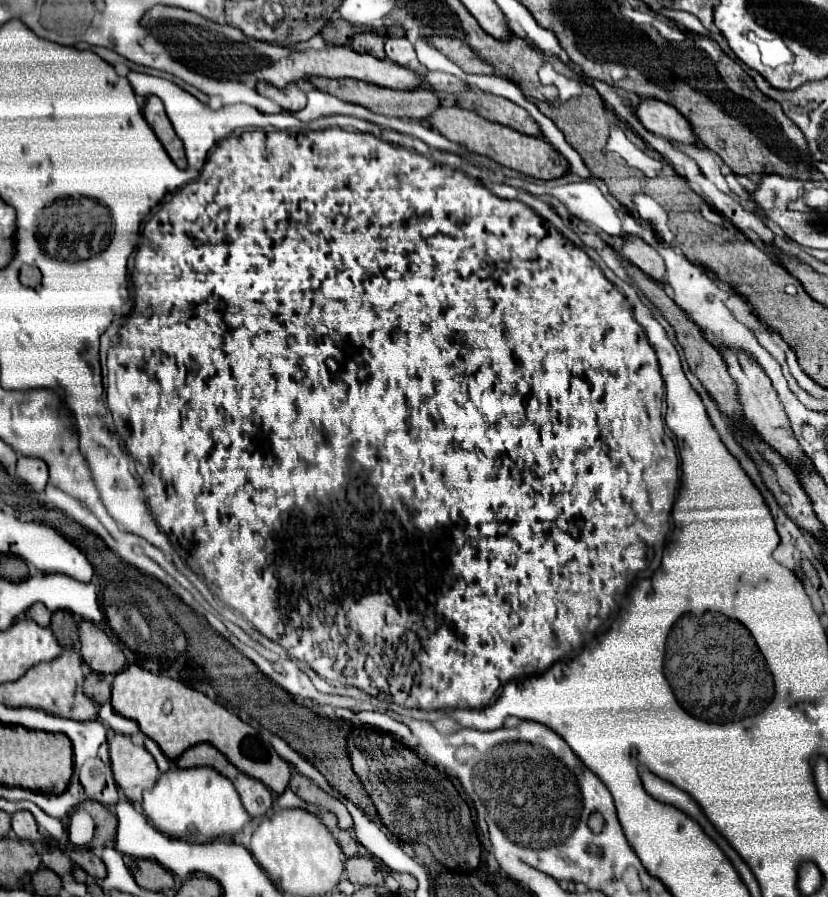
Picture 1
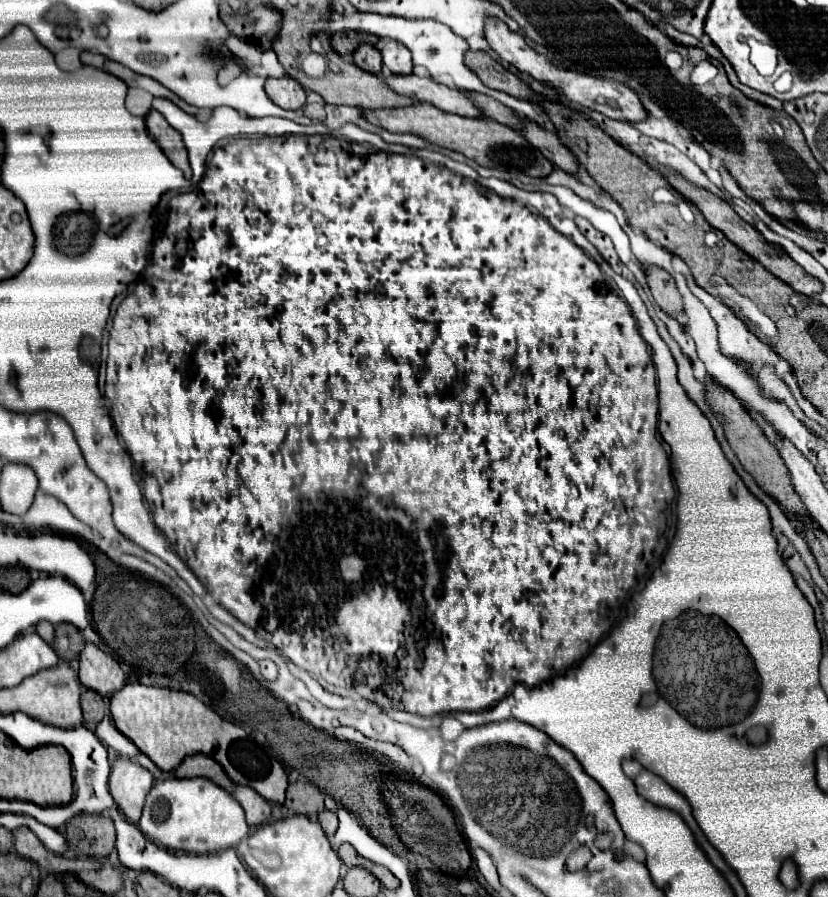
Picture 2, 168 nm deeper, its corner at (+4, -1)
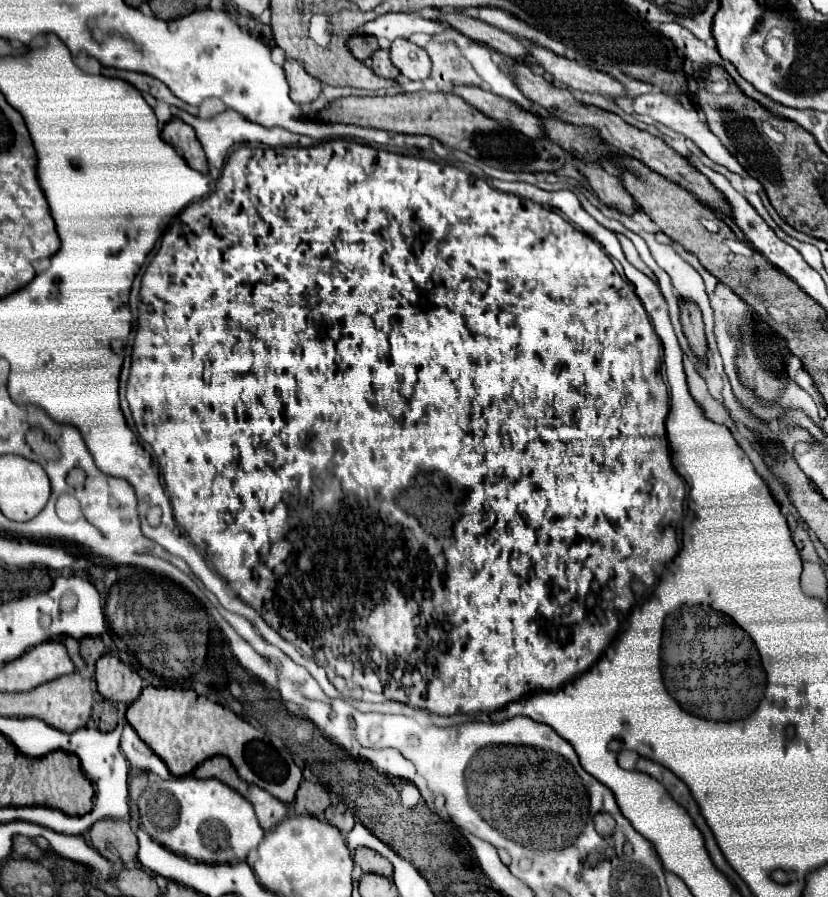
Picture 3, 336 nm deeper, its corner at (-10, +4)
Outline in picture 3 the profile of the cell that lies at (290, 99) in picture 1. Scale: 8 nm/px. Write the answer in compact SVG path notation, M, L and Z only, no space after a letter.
M286 60L284 62L284 72L286 72L286 80L290 84L290 98L296 104L314 102L320 96L320 88L322 88L320 80L310 76L300 62Z

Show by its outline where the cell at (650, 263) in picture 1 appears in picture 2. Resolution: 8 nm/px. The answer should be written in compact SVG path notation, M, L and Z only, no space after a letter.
M652 267L646 271L646 279L648 279L648 285L650 285L650 291L654 295L654 301L658 303L658 307L670 315L670 317L678 317L682 313L682 297L678 295L678 289L674 285L674 279L658 269L658 267Z

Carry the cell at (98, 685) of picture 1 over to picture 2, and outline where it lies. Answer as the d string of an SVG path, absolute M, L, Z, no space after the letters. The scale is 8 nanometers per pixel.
M84 689L82 691L82 697L80 697L80 703L82 703L82 713L84 713L84 721L88 725L94 725L94 723L100 723L102 717L104 717L104 699L96 693L96 691L90 691L90 689Z

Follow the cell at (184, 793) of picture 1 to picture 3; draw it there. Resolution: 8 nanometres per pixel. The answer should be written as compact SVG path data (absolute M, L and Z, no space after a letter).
M174 776L168 780L152 780L144 798L140 798L140 822L146 834L164 848L200 862L238 862L260 844L264 830L242 794L216 782L216 778Z

